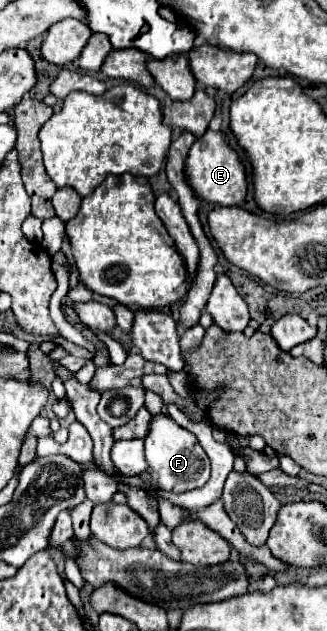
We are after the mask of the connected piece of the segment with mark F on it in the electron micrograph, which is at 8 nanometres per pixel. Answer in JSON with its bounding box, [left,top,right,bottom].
[144,413,210,493]

